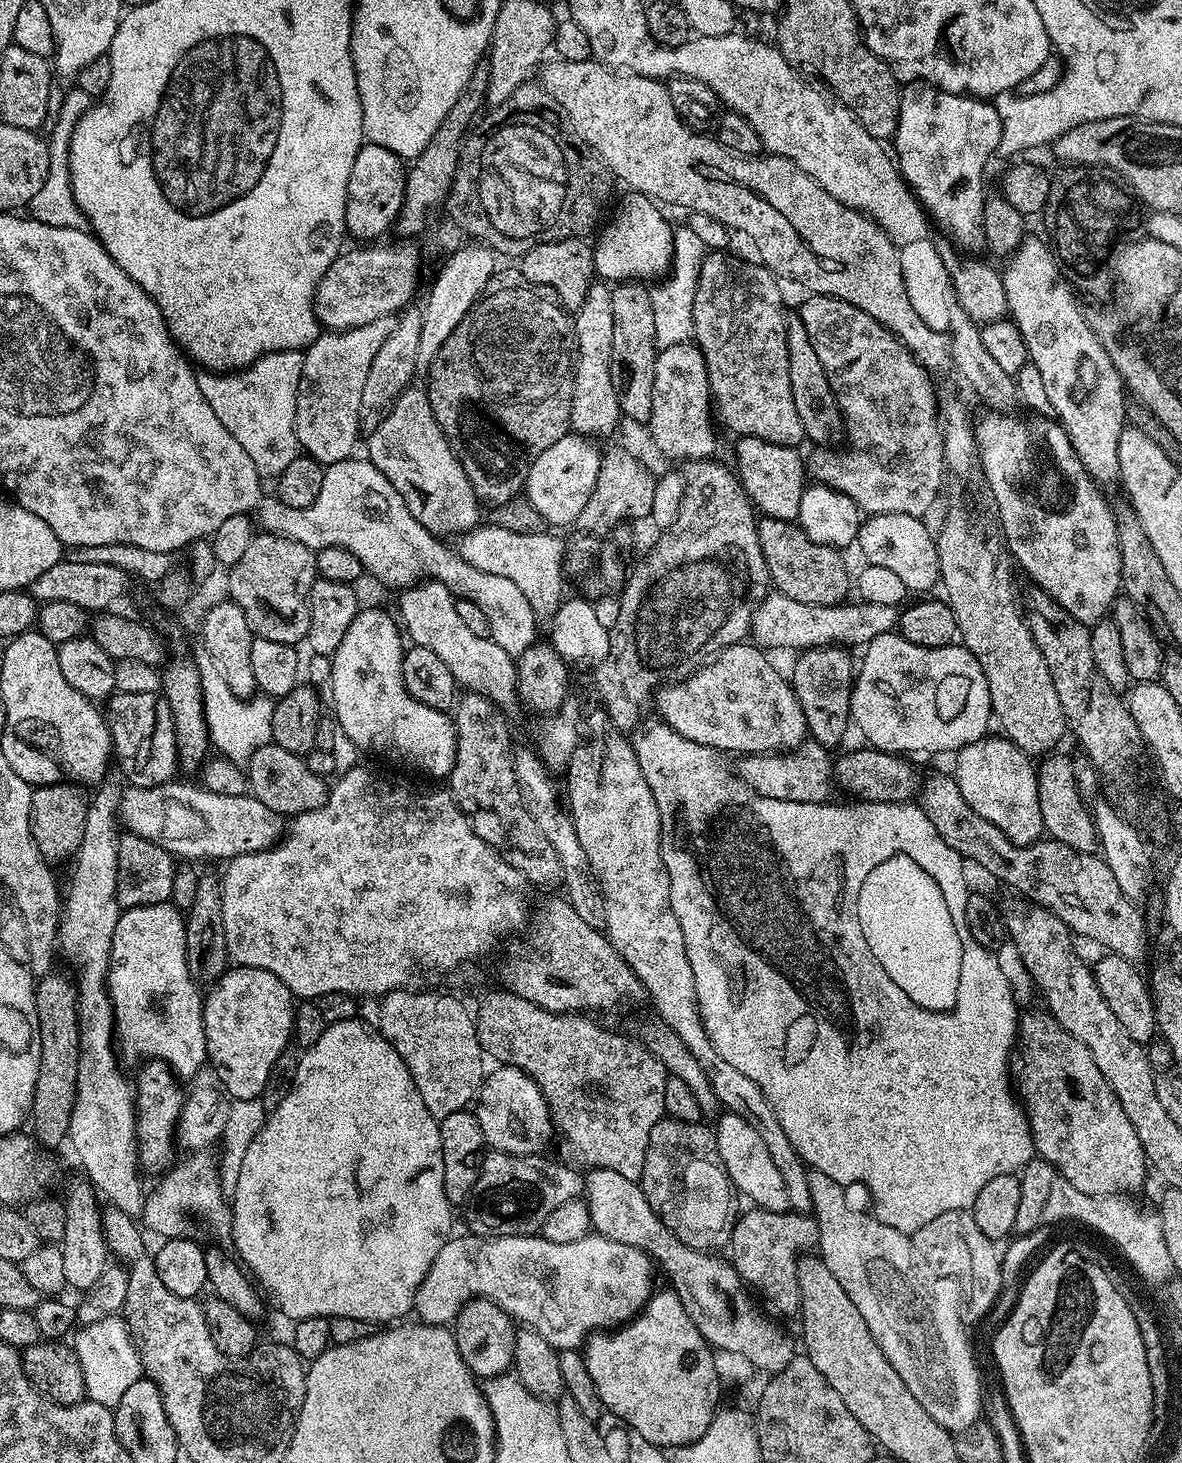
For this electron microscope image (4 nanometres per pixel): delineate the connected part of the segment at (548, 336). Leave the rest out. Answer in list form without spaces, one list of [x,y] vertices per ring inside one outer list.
[[[516,266],[505,272],[493,272],[483,296],[470,306],[466,318],[454,326],[454,334],[442,342],[438,354],[427,365],[426,391],[434,418],[475,490],[477,500],[495,506],[521,495],[534,458],[554,446],[558,438],[569,435],[576,357],[573,317],[560,303],[556,291],[530,282]]]

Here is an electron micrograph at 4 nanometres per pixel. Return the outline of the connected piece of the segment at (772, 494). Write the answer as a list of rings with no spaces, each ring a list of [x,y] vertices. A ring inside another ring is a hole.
[[[742,436],[735,441],[736,444],[736,464],[734,463],[734,471],[740,477],[740,485],[744,487],[744,492],[748,495],[752,502],[752,507],[756,509],[757,513],[763,514],[769,520],[787,520],[789,522],[798,521],[798,506],[802,502],[802,494],[806,487],[806,460],[802,455],[799,456],[799,451],[796,448],[787,448],[786,446],[778,446],[774,442],[766,442],[762,438],[754,438],[753,436]]]

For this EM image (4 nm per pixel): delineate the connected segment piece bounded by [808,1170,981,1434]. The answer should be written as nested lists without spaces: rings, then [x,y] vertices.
[[[815,1170],[809,1171],[809,1190],[810,1202],[812,1203],[811,1215],[816,1217],[816,1225],[818,1226],[818,1234],[820,1235],[820,1242],[818,1245],[818,1255],[824,1260],[826,1266],[830,1268],[830,1273],[838,1278],[839,1285],[846,1290],[846,1294],[850,1296],[851,1302],[858,1306],[858,1311],[862,1314],[863,1321],[870,1328],[870,1334],[874,1336],[876,1342],[886,1358],[889,1359],[890,1366],[894,1366],[898,1375],[906,1382],[907,1389],[914,1394],[914,1398],[918,1398],[918,1402],[922,1404],[927,1414],[930,1414],[934,1421],[945,1428],[951,1434],[959,1434],[965,1432],[971,1424],[977,1423],[981,1419],[980,1416],[980,1372],[976,1369],[976,1360],[972,1357],[972,1344],[968,1341],[966,1325],[962,1319],[962,1297],[959,1288],[956,1286],[955,1280],[945,1279],[940,1284],[927,1284],[922,1277],[916,1273],[916,1268],[912,1265],[912,1256],[914,1260],[914,1245],[910,1239],[909,1233],[899,1232],[894,1230],[894,1226],[886,1226],[881,1220],[876,1219],[875,1215],[864,1212],[859,1212],[858,1209],[852,1208],[852,1204],[848,1201],[845,1185],[834,1182],[834,1178],[830,1178],[826,1174],[817,1172]]]

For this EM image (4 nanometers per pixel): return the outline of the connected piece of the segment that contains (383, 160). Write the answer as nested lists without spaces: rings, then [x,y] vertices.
[[[365,142],[354,158],[354,170],[350,170],[348,197],[346,198],[347,235],[356,242],[376,242],[387,228],[391,229],[404,205],[404,181],[406,164],[396,153],[381,144]]]

